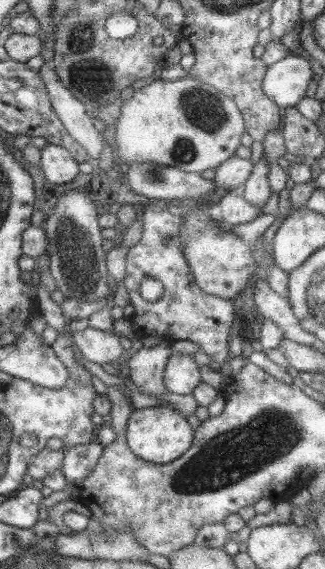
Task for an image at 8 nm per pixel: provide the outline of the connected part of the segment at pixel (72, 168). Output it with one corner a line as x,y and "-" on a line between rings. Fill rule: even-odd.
48,143
41,148
39,167
50,184
72,182
78,172
78,163
62,146

